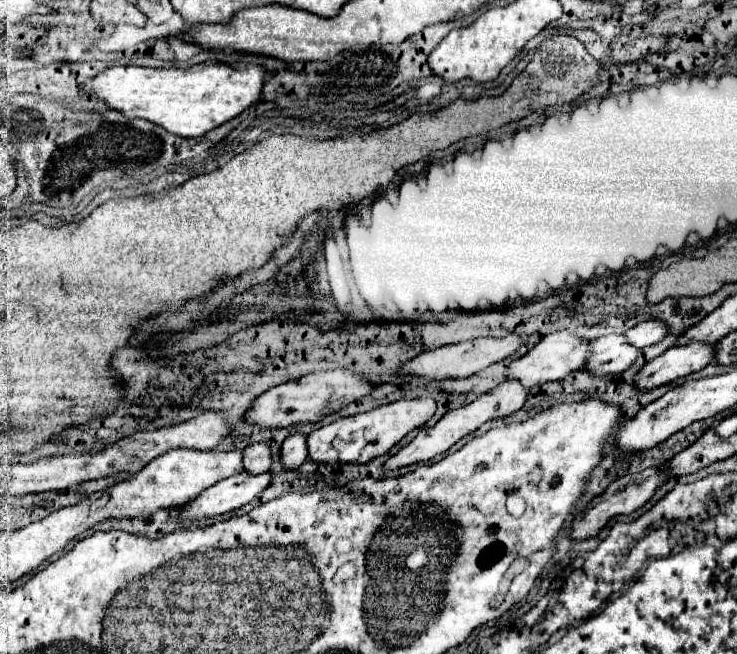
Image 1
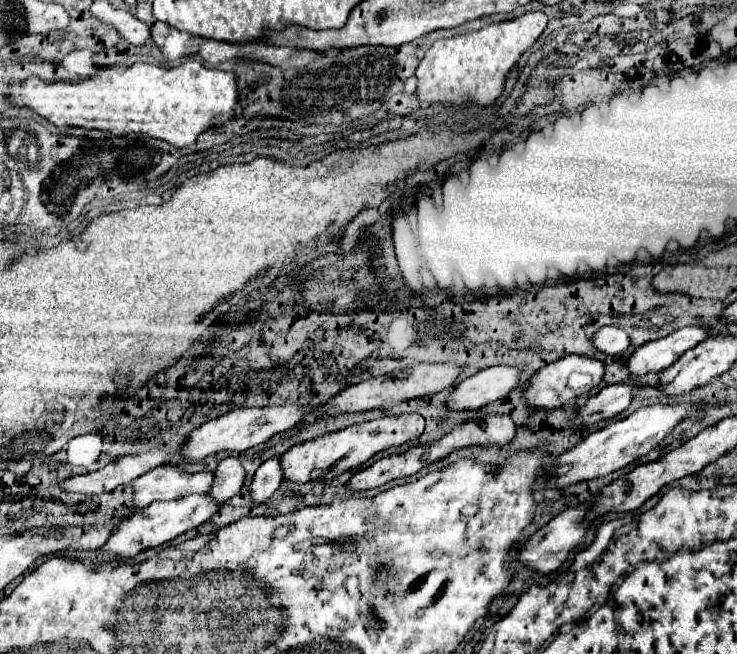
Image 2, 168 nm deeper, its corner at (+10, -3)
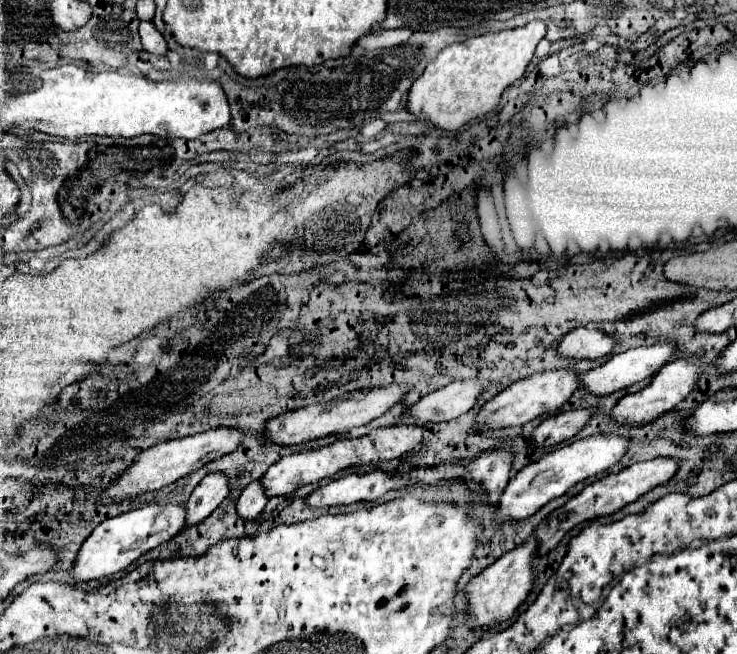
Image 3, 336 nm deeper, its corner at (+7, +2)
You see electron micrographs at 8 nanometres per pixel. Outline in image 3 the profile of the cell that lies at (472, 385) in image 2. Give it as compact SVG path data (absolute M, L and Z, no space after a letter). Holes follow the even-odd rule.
M465 379L465 381L453 381L445 385L443 389L437 389L423 397L419 403L415 403L409 411L407 417L403 417L405 423L415 423L415 425L425 425L427 421L431 423L441 423L441 421L451 421L463 413L467 413L477 397L483 393L483 383L475 379Z

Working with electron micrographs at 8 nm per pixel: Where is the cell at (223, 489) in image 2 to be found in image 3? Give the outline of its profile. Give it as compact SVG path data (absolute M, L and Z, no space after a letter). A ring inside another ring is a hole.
M221 471L209 473L195 487L195 491L191 493L189 501L185 503L187 505L187 513L189 513L187 525L199 523L205 517L209 517L221 505L221 501L227 497L227 493L229 493L229 479L227 479L227 475L221 473Z

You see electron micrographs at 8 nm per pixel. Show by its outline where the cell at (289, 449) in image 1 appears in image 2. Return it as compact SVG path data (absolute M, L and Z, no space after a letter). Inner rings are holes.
M270 458L260 468L256 470L252 484L250 484L250 498L256 504L266 502L276 488L282 484L282 468L280 468L280 458Z

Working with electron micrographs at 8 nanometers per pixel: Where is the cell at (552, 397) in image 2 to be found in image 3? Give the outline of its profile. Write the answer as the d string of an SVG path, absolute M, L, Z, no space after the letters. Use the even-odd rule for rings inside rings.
M559 369L559 371L533 373L525 379L515 381L505 391L501 391L491 401L487 401L487 405L479 413L477 429L481 429L483 425L493 427L493 429L503 429L503 427L511 427L511 425L525 425L543 413L551 413L551 411L561 409L569 401L569 397L577 391L577 387L581 385L579 377L581 377L581 373L577 373L573 369Z

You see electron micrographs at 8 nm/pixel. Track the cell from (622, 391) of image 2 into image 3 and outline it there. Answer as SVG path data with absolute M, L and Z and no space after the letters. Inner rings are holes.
M587 407L577 411L563 411L555 417L549 417L533 431L533 441L539 447L547 447L547 445L555 445L565 439L571 439L581 431L585 423L589 423L593 415L595 415L595 409Z

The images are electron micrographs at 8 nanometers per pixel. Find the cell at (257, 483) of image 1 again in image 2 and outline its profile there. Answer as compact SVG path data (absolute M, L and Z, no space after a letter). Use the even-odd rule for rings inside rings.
M190 494L178 500L168 500L168 502L152 502L152 506L146 506L144 510L136 510L132 516L124 518L124 522L120 522L116 526L116 530L110 534L108 542L98 548L98 558L100 560L128 560L128 558L136 558L140 552L156 548L164 542L174 540L176 536L198 528L202 522L206 522L216 510L220 508L220 504L216 504L208 494Z

